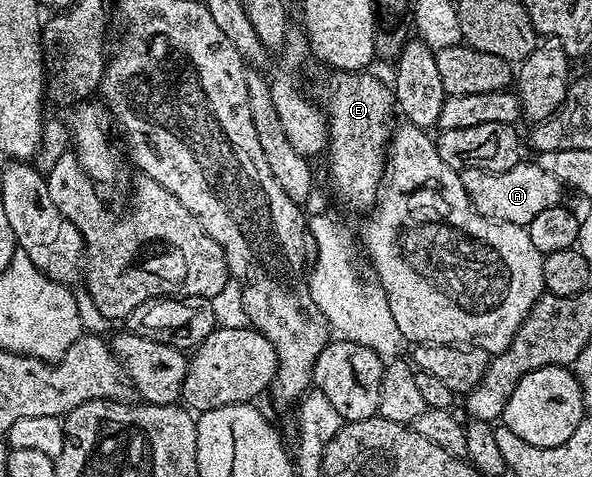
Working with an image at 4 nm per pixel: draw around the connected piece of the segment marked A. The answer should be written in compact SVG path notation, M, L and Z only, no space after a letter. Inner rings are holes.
M536 161L516 163L506 171L484 171L483 169L463 169L460 173L463 189L471 205L480 215L495 221L507 221L520 227L528 227L543 209L562 206L562 183L551 173L539 169Z

